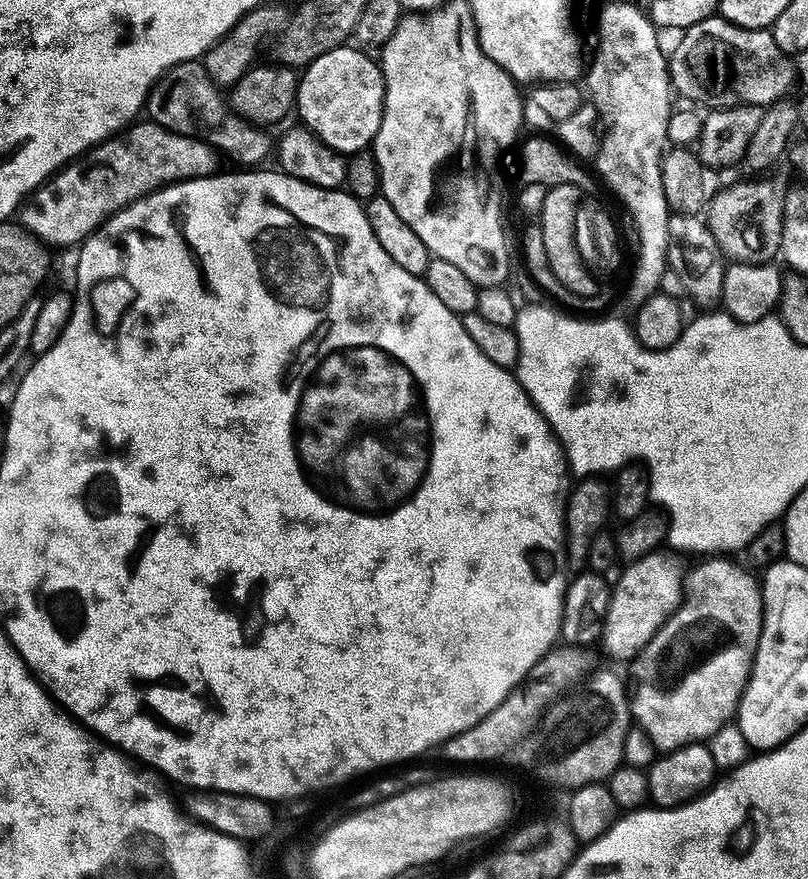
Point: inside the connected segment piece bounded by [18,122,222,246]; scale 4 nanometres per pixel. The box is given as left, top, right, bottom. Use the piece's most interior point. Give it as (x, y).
(69, 207)

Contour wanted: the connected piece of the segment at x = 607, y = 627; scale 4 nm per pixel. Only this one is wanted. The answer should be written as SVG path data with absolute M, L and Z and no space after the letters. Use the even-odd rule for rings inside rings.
M657 550L646 554L641 560L631 561L627 565L628 569L617 578L616 584L612 588L612 597L610 598L610 606L608 613L604 619L604 631L602 633L602 642L604 640L604 648L616 660L632 660L635 661L639 657L641 650L652 641L654 634L661 626L676 613L682 601L686 596L686 567L679 560L681 557L675 551Z

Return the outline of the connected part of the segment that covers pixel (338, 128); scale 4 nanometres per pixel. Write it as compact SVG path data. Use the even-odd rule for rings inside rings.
M348 47L330 50L303 69L294 105L303 127L341 154L363 153L376 139L384 113L384 73L379 63L359 47Z

